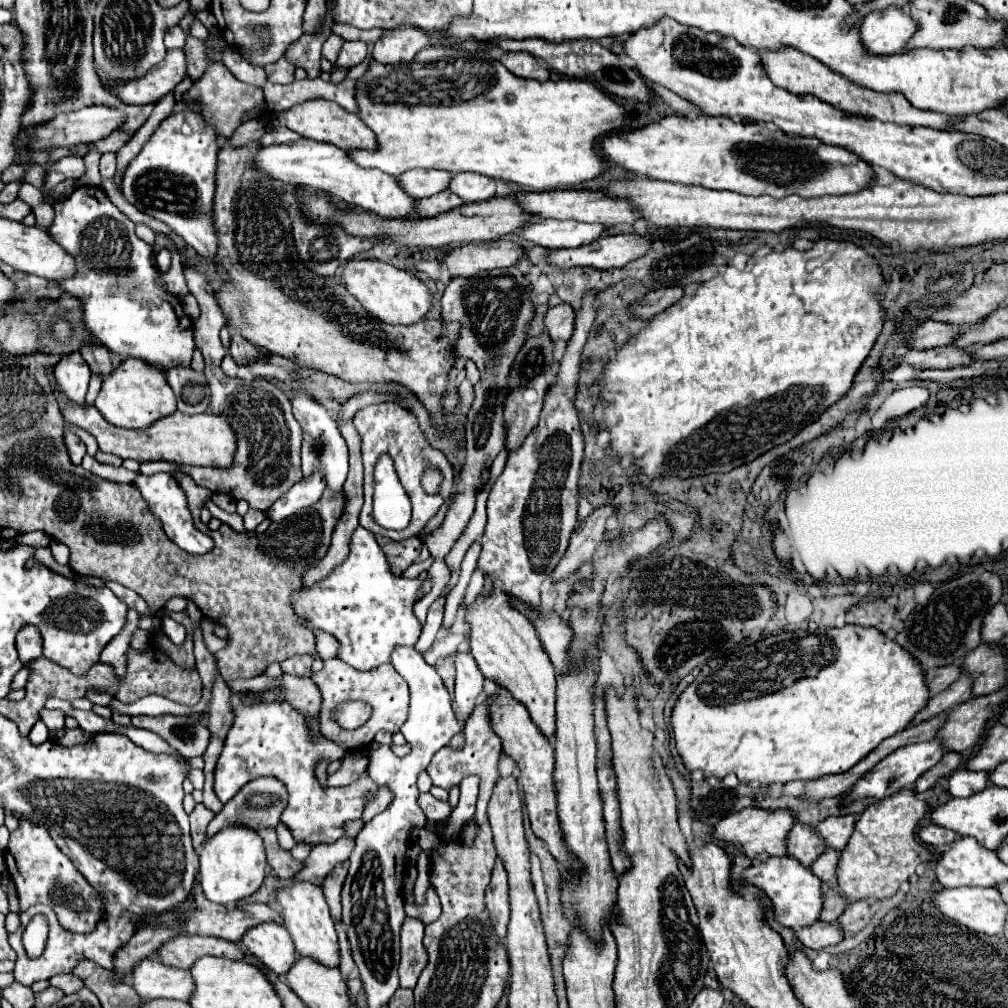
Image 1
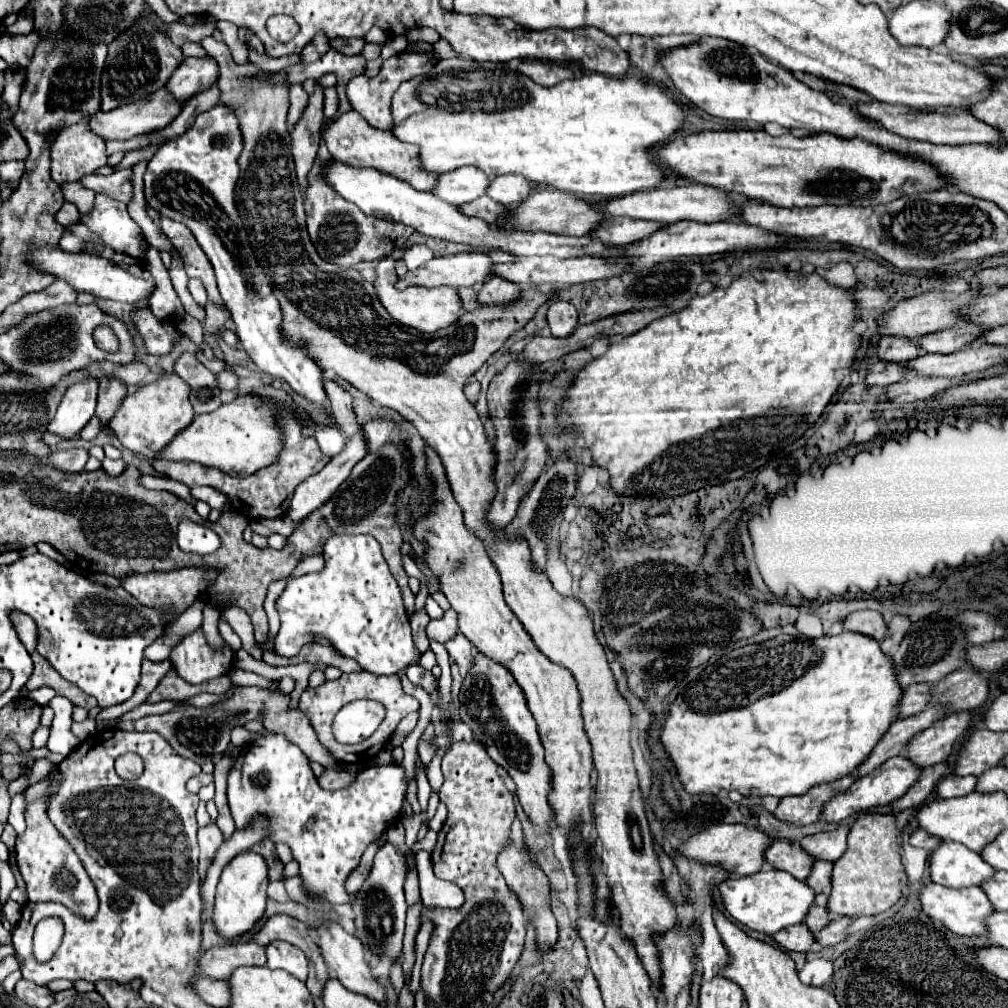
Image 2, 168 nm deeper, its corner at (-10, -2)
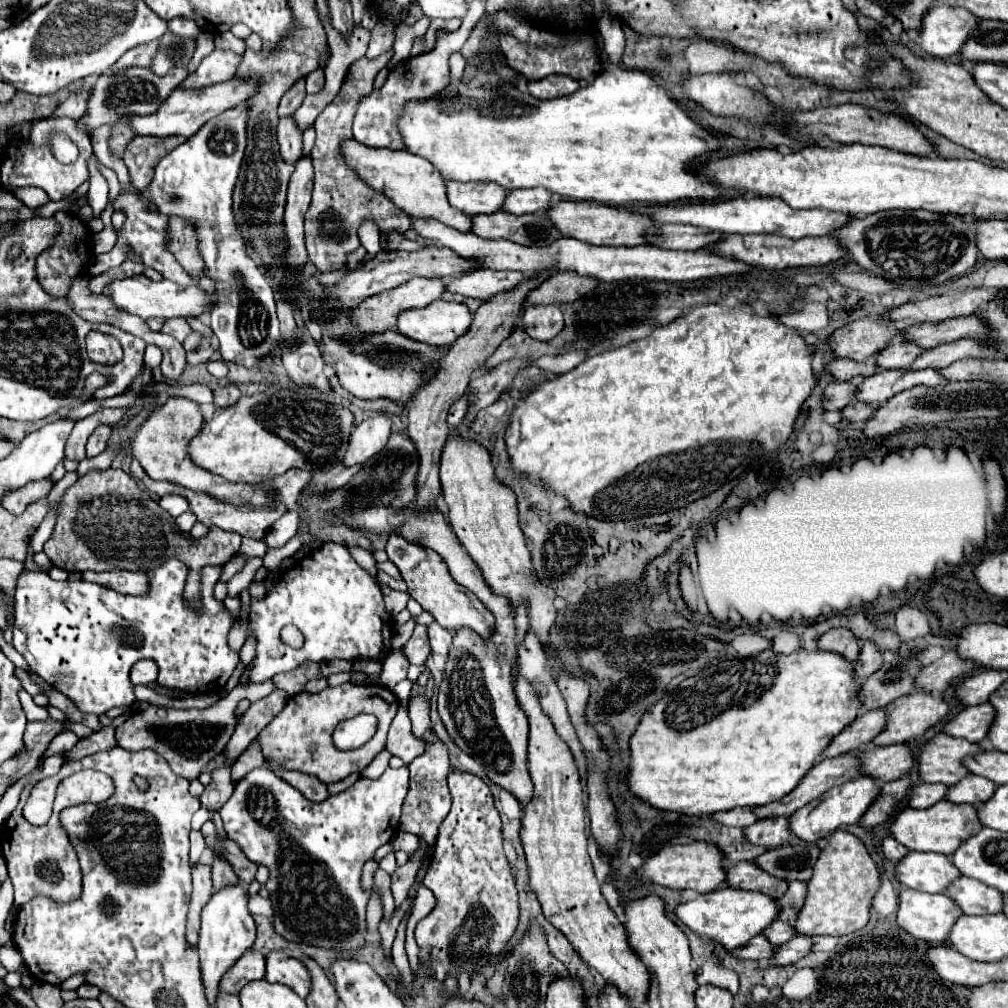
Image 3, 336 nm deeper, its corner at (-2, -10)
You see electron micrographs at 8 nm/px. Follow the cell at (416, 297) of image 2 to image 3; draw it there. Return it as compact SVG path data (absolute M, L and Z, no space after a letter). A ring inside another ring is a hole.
M432 301L420 309L406 309L398 315L398 331L414 341L450 347L470 327L472 315L464 303Z

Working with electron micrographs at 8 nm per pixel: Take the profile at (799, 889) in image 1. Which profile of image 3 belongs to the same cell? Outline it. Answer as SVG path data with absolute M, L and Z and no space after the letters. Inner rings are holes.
M718 889L712 893L704 893L684 905L678 905L676 915L682 923L686 923L696 935L708 937L708 941L718 941L728 951L746 945L752 937L760 935L766 927L770 927L782 913L782 907L776 897L758 893L758 891L744 891L744 889Z

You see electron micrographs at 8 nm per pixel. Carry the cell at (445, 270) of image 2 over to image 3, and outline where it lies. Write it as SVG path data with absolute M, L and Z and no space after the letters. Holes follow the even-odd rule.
M414 277L390 291L382 291L374 297L364 299L358 309L354 311L354 321L360 325L360 333L380 333L382 329L396 329L396 317L402 309L412 309L412 307L426 307L436 299L442 299L446 293L446 279L442 277Z

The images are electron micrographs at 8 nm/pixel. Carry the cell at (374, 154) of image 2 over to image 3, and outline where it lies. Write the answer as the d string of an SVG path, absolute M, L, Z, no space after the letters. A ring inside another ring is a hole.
M356 139L342 141L342 157L344 163L370 185L374 191L386 195L396 207L406 213L414 213L414 217L434 217L458 231L470 231L470 217L458 213L458 209L450 207L446 201L446 181L438 177L438 169L434 165L414 153L408 151L392 151L392 149L374 149L358 143Z

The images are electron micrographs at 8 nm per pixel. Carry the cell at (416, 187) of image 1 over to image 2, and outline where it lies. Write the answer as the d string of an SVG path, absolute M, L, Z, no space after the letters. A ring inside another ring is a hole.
M462 167L438 177L438 185L434 195L452 205L470 203L486 193L490 187L490 179L476 167Z

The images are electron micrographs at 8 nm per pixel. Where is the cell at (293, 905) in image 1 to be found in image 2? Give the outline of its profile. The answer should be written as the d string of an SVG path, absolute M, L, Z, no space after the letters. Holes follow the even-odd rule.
M330 925L328 927L318 927L318 947L322 951L322 957L328 965L328 969L336 975L336 979L350 991L354 993L362 993L366 997L370 997L372 1001L378 1001L380 1005L386 1005L386 987L380 985L376 981L376 977L372 975L366 959L364 959L364 945L360 939L356 939L354 935L346 933L340 925Z

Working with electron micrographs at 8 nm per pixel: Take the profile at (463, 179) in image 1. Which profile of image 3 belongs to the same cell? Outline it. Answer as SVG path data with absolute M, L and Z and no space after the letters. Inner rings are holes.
M512 189L506 193L502 211L514 215L526 215L534 211L544 211L552 203L552 195L546 189Z

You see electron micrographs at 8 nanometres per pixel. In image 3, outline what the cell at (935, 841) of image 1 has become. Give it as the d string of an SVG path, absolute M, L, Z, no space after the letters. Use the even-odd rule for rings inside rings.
M886 837L886 839L882 841L882 851L884 851L884 855L886 855L890 861L900 861L900 859L904 859L904 855L908 853L908 849L906 849L902 843L898 843L894 837Z

